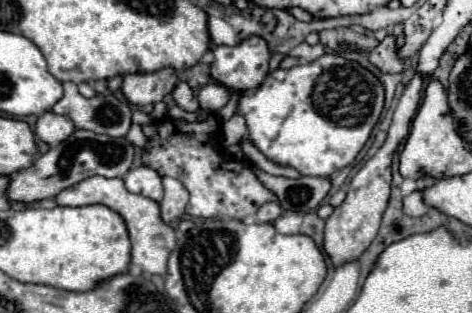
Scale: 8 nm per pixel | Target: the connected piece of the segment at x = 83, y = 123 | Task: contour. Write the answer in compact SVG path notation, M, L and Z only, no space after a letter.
M66 82L66 92L52 106L52 112L68 116L76 128L108 134L112 138L126 136L132 124L132 110L120 94L116 98L114 94L84 98L74 82Z

